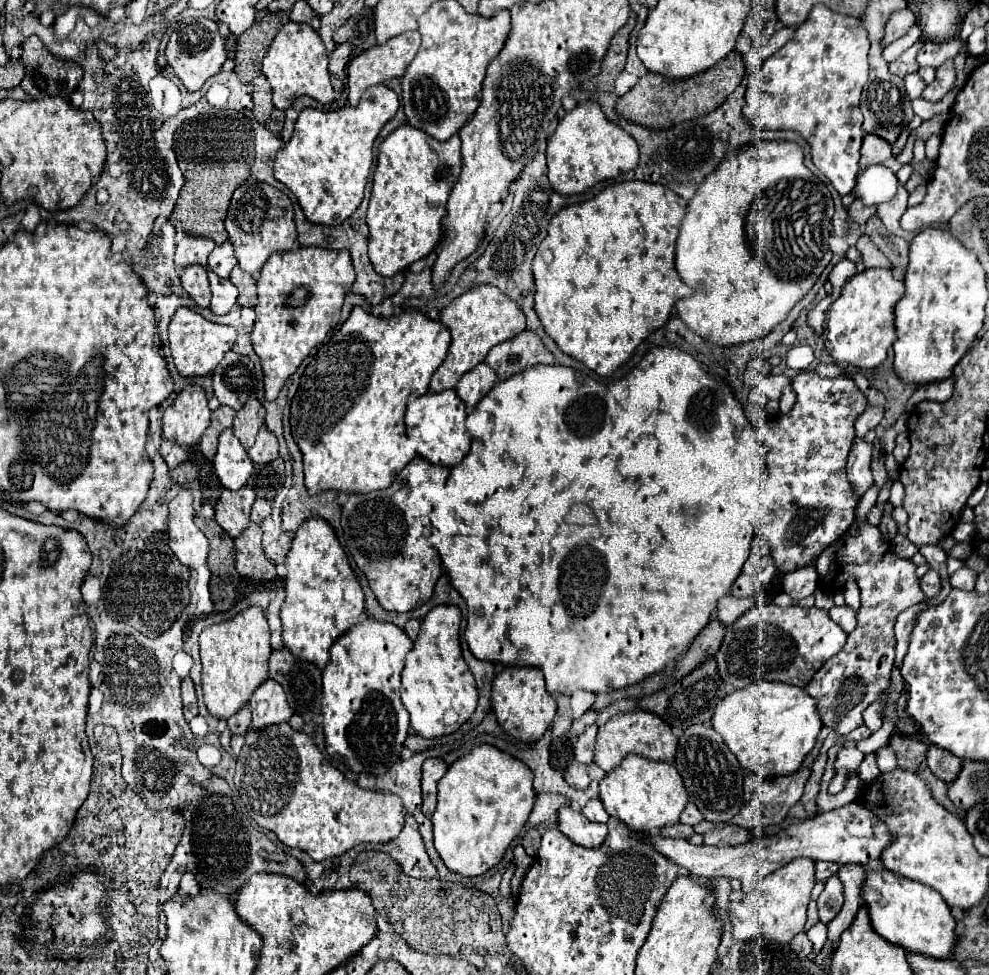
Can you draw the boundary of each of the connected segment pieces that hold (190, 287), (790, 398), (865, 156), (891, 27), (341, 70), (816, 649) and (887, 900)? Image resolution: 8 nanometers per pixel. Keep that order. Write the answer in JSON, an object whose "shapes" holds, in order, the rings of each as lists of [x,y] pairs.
{"shapes":[[[[200,265],[186,267],[182,271],[182,287],[196,301],[196,305],[200,307],[210,305],[210,285],[206,277],[206,267],[200,267]]],[[[792,385],[784,387],[784,389],[782,389],[782,397],[780,397],[780,413],[790,411],[792,405],[794,405],[794,399],[796,399],[796,395],[794,395],[794,391],[792,391]]],[[[864,135],[860,169],[866,169],[870,165],[882,165],[890,157],[892,157],[890,143],[884,143],[884,139],[876,139],[876,135]]],[[[902,9],[902,11],[894,11],[886,23],[886,35],[884,35],[884,45],[900,39],[902,35],[908,33],[908,29],[916,23],[916,17],[910,9]]],[[[342,43],[330,55],[330,81],[332,81],[332,87],[336,93],[340,93],[344,89],[346,65],[350,61],[350,53],[352,53],[352,47],[348,43]]],[[[764,603],[748,609],[726,629],[714,659],[718,675],[734,689],[742,689],[754,681],[784,681],[804,687],[824,661],[844,647],[844,643],[846,633],[830,619],[828,611],[818,607],[778,607],[774,603]]],[[[884,869],[882,873],[864,875],[860,895],[864,907],[868,909],[872,929],[878,931],[878,935],[888,939],[890,943],[904,947],[906,951],[922,953],[936,959],[946,959],[954,953],[956,921],[950,915],[950,909],[944,899],[932,887],[912,879],[904,879],[902,875]]]]}

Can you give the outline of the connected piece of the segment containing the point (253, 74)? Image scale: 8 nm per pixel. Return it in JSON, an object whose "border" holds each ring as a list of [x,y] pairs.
{"border":[[[286,11],[280,13],[268,13],[260,23],[254,23],[250,29],[246,29],[238,39],[236,39],[236,55],[234,55],[234,71],[242,83],[250,83],[260,75],[262,67],[262,57],[266,55],[270,43],[290,21]]]}

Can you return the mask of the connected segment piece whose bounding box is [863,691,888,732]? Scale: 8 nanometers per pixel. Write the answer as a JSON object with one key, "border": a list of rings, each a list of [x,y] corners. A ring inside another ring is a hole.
{"border":[[[888,691],[880,695],[877,701],[872,703],[863,713],[864,724],[870,729],[871,732],[876,732],[882,726],[882,718],[879,711],[884,705],[884,701],[888,698]]]}

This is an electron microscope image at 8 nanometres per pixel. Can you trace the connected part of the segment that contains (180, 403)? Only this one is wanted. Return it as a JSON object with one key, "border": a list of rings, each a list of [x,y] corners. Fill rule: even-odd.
{"border":[[[188,385],[178,393],[174,405],[164,411],[162,437],[182,447],[194,445],[206,431],[208,421],[210,409],[204,389],[198,385]]]}

